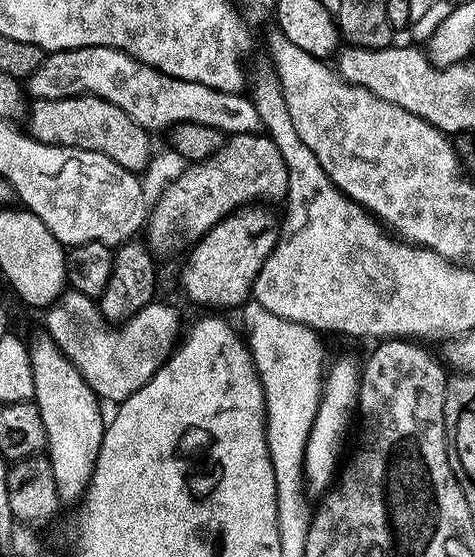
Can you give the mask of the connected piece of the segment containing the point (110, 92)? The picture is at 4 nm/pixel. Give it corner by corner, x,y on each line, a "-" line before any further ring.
79,47
69,51
53,51
45,54
42,65
34,69
34,73
26,80
26,91
33,100
65,99
75,95
93,95
99,99
110,101
110,105
118,105
122,113
131,117
138,126
149,133
163,132
177,123
201,123
224,132
225,136
251,135
261,130
260,118
253,107
251,98
240,96
236,91
219,91
206,85
198,85
194,81
182,81
154,69
150,65
140,63
133,55
119,51
113,47

